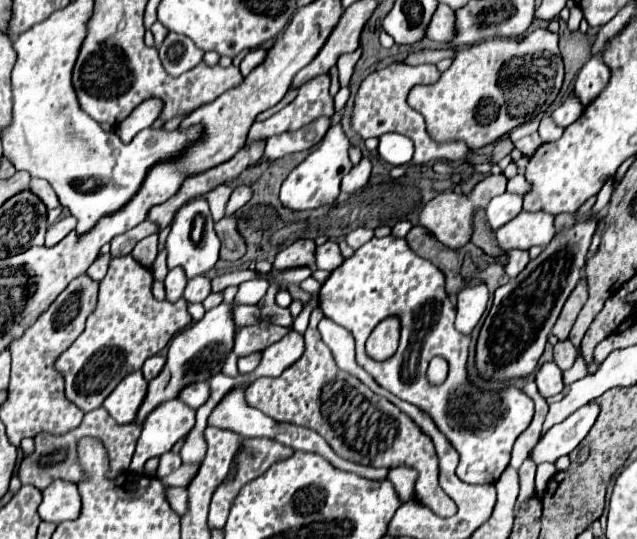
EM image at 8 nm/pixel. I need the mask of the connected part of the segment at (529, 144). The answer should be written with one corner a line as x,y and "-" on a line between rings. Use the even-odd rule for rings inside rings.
531,134
531,136
525,136
525,138
517,140
517,142
513,142
513,146
515,146
517,150
521,150
523,154
527,154
527,156
531,156
533,150
539,148
541,144
543,144
543,142
541,142
541,138
539,138
537,134

